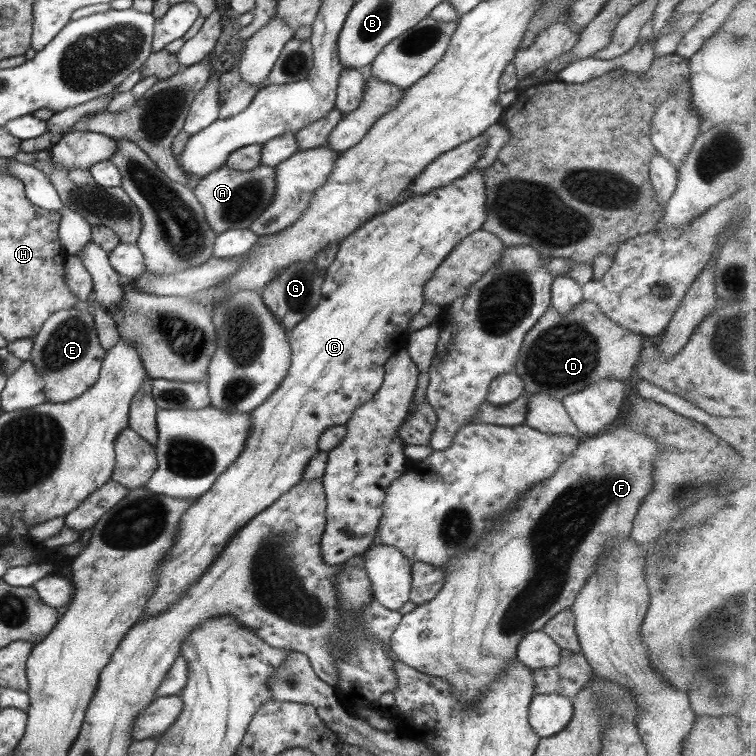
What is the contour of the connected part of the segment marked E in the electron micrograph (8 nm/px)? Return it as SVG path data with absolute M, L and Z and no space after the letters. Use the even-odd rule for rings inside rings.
M76 305L54 312L45 320L33 336L28 361L42 378L47 403L66 403L83 395L95 384L105 355L86 305Z

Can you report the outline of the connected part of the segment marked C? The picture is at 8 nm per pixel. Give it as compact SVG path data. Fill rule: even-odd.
M471 169L445 187L389 207L360 224L340 241L333 261L324 270L317 306L287 332L290 365L285 378L265 403L249 412L250 433L241 454L217 476L207 492L181 513L171 546L156 564L156 587L145 602L139 621L169 609L169 605L173 605L173 601L177 601L194 580L203 576L235 532L300 481L307 461L318 451L316 442L323 430L344 425L358 406L371 401L382 385L385 361L405 347L409 320L424 303L425 283L459 241L479 230L485 222L483 171Z

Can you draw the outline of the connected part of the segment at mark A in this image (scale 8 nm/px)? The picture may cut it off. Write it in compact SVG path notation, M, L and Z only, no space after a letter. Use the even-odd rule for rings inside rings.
M259 164L257 167L241 172L227 166L206 174L192 187L195 200L203 207L207 224L215 234L224 230L249 229L249 225L273 201L276 174L271 166Z

